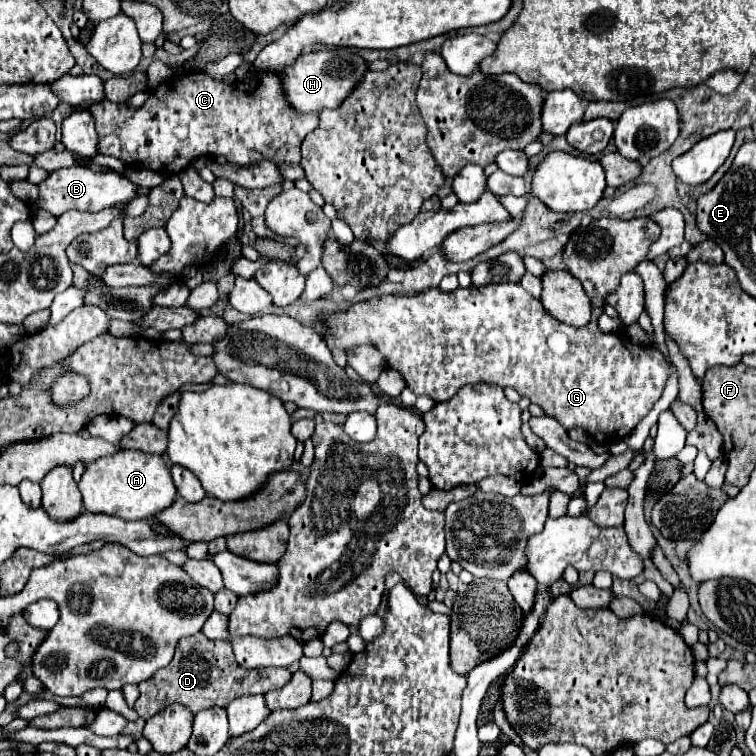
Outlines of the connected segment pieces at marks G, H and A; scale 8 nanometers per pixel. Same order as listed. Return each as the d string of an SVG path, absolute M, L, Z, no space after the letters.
M490 284L490 286L470 286L470 288L456 288L454 292L442 292L438 288L432 288L432 290L426 290L422 294L416 294L416 296L382 296L380 300L374 298L374 300L368 300L368 302L358 302L354 304L352 308L348 308L346 312L338 312L338 314L332 314L332 316L326 316L322 326L326 330L326 342L330 348L342 348L342 350L348 350L356 344L370 344L370 346L376 346L384 358L386 358L386 364L394 370L398 370L408 388L412 392L416 392L418 396L420 394L428 394L430 398L434 398L436 402L446 402L448 398L452 398L462 386L466 384L498 384L500 388L506 388L506 386L512 386L514 390L518 390L520 396L526 396L530 398L530 402L538 404L544 408L544 412L552 418L556 418L564 428L582 428L586 430L592 438L596 438L600 444L608 444L608 442L614 442L614 440L622 440L624 436L628 436L636 424L652 410L652 406L658 402L658 398L662 396L664 392L664 386L666 386L666 380L670 376L670 368L668 368L668 362L664 358L664 354L654 348L654 346L638 346L638 344L632 344L630 338L626 334L614 334L614 332L602 332L598 328L598 316L600 316L600 308L594 308L592 312L592 322L584 328L572 328L572 326L566 326L562 322L558 322L554 316L550 316L546 312L546 308L534 300L520 284Z
M324 48L304 52L298 62L282 72L286 98L298 112L320 112L324 108L338 108L358 86L368 72L368 62L354 48Z
M122 450L88 464L78 488L86 512L110 514L124 520L148 520L176 500L176 488L164 458L158 454L144 454L140 450Z

